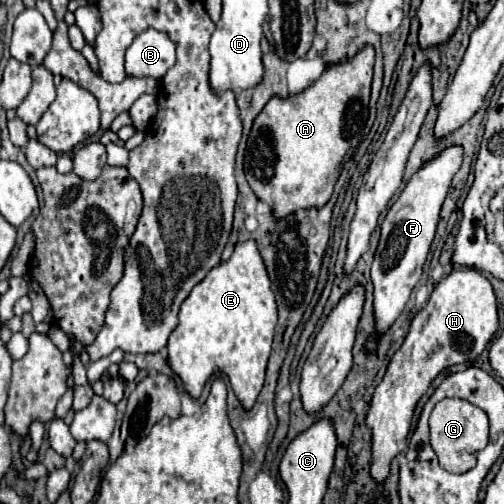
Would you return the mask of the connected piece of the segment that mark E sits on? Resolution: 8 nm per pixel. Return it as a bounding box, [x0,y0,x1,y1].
[166,242,276,410]

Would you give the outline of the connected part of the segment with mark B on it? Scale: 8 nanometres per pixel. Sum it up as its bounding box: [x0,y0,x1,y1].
[126,30,176,78]

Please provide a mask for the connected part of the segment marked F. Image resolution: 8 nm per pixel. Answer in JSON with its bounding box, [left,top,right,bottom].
[372,144,464,334]

